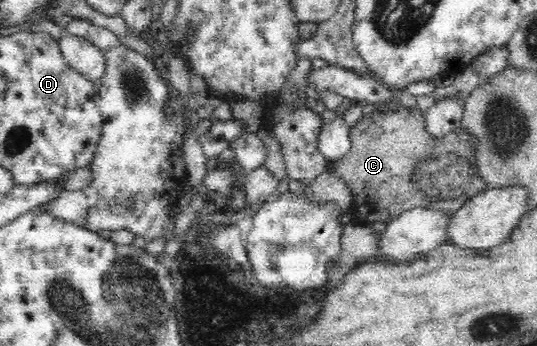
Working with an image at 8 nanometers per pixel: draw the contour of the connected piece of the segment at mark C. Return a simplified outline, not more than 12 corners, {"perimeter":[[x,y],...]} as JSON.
{"perimeter":[[397,89],[326,168],[353,223],[457,212],[488,188],[473,137],[438,140]]}

